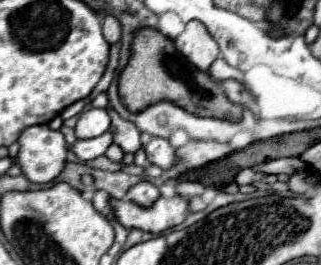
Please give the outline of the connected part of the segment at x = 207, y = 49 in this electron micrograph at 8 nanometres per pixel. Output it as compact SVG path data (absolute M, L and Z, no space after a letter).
M190 21L176 39L176 49L200 71L208 71L210 65L218 59L218 45L206 27L198 21Z

